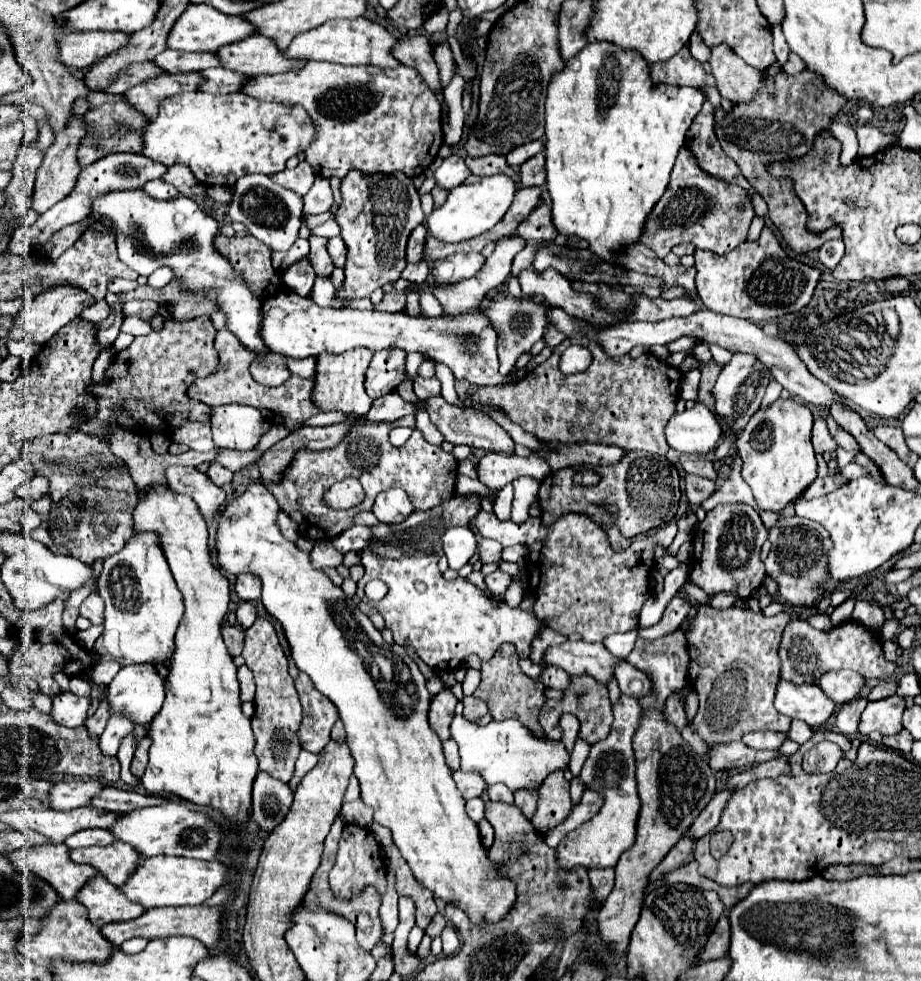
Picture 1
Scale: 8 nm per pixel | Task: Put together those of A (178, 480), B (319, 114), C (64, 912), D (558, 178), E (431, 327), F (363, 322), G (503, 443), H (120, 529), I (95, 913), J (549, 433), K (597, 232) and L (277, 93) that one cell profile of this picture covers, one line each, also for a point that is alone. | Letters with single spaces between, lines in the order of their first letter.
A
B L
C
D K
E F
G
H
I
J

